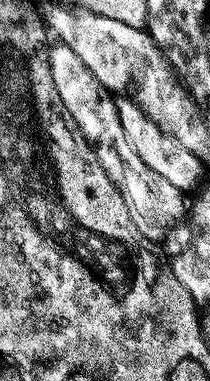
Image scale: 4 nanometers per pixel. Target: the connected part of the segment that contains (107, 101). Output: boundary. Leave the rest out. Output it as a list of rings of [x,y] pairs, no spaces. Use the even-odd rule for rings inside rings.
[[[54,43],[49,49],[49,65],[51,76],[55,78],[55,90],[59,90],[59,98],[78,133],[92,144],[105,144],[105,152],[109,152],[109,148],[113,148],[113,136],[124,134],[118,101],[97,81],[95,74],[83,66],[79,54],[75,54],[71,46]]]

